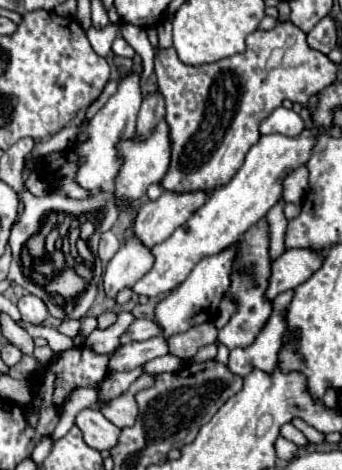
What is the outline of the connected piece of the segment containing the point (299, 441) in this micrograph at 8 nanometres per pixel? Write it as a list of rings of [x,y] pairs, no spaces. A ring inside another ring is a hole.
[[[283,424],[283,426],[281,426],[281,436],[287,438],[289,442],[297,444],[297,446],[305,446],[305,444],[309,444],[307,438],[305,438],[293,424]]]

